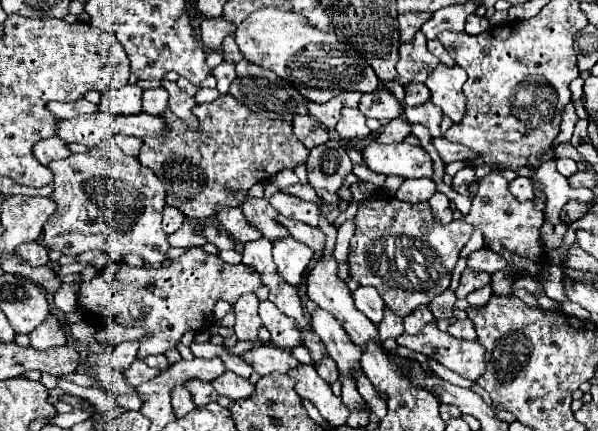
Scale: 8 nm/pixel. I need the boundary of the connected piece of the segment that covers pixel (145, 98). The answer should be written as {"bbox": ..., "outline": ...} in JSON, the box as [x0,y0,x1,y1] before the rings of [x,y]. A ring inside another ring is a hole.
{"bbox":[142,87,168,115],"outline":[[[164,87],[160,89],[148,89],[142,95],[142,105],[144,111],[150,115],[162,115],[164,111],[168,111],[168,93]]]}

